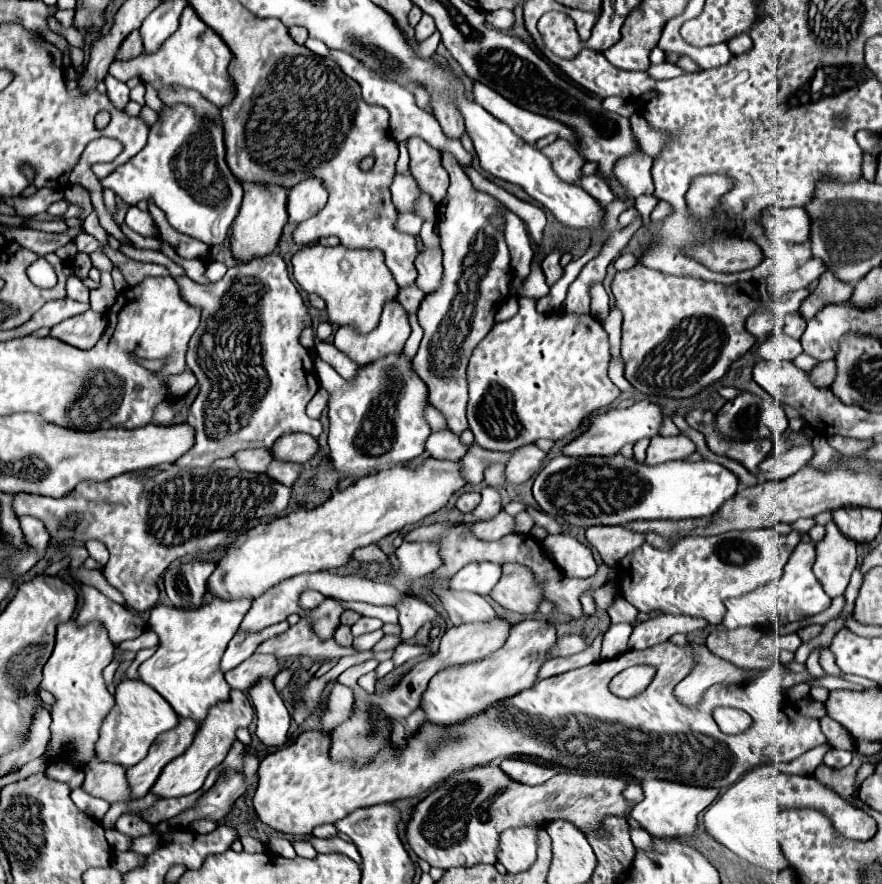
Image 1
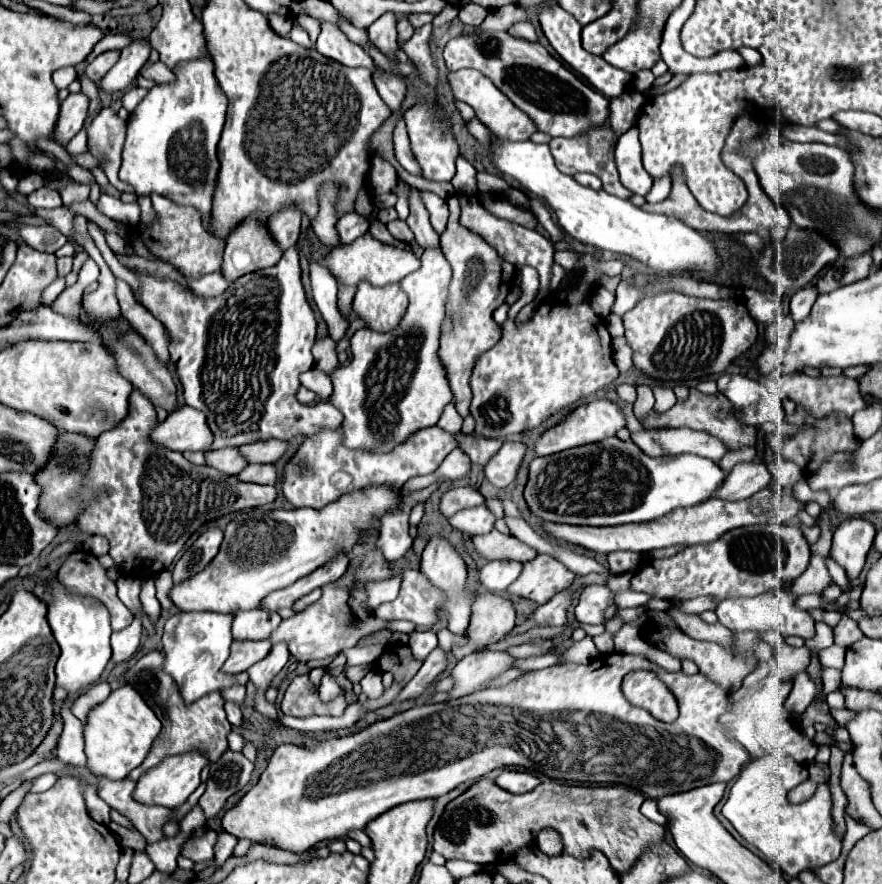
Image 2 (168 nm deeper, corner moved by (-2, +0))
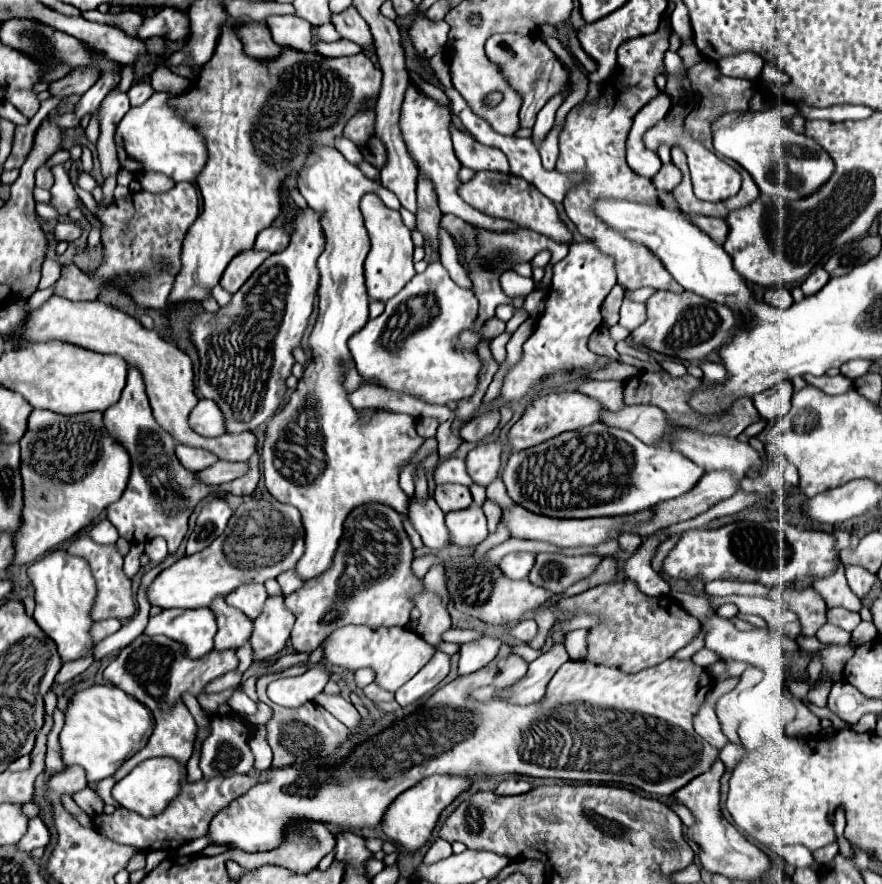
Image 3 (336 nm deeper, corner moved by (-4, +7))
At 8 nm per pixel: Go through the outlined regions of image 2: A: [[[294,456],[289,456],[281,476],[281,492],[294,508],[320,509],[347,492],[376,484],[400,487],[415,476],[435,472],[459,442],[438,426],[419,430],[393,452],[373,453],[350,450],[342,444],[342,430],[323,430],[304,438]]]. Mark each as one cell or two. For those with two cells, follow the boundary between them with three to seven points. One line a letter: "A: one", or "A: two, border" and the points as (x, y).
A: one

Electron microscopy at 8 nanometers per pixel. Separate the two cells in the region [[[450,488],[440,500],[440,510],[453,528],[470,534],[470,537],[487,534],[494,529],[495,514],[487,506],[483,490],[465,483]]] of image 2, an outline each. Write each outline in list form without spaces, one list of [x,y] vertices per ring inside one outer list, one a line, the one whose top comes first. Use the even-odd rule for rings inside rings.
[[[465,483],[465,485],[465,488],[462,488],[463,485],[450,488],[443,494],[440,500],[440,510],[447,519],[462,509],[486,503],[487,496],[481,494],[483,490],[471,486],[469,483]]]
[[[487,503],[462,509],[448,519],[453,528],[470,534],[471,538],[491,532],[496,522],[495,514],[489,509]]]

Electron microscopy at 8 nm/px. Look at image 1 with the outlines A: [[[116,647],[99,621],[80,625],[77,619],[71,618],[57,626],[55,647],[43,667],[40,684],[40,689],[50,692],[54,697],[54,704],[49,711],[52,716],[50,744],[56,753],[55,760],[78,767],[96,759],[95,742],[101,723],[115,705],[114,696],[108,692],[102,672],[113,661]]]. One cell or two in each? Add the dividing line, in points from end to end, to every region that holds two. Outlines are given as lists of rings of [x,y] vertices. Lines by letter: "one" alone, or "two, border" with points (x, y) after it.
A: one

